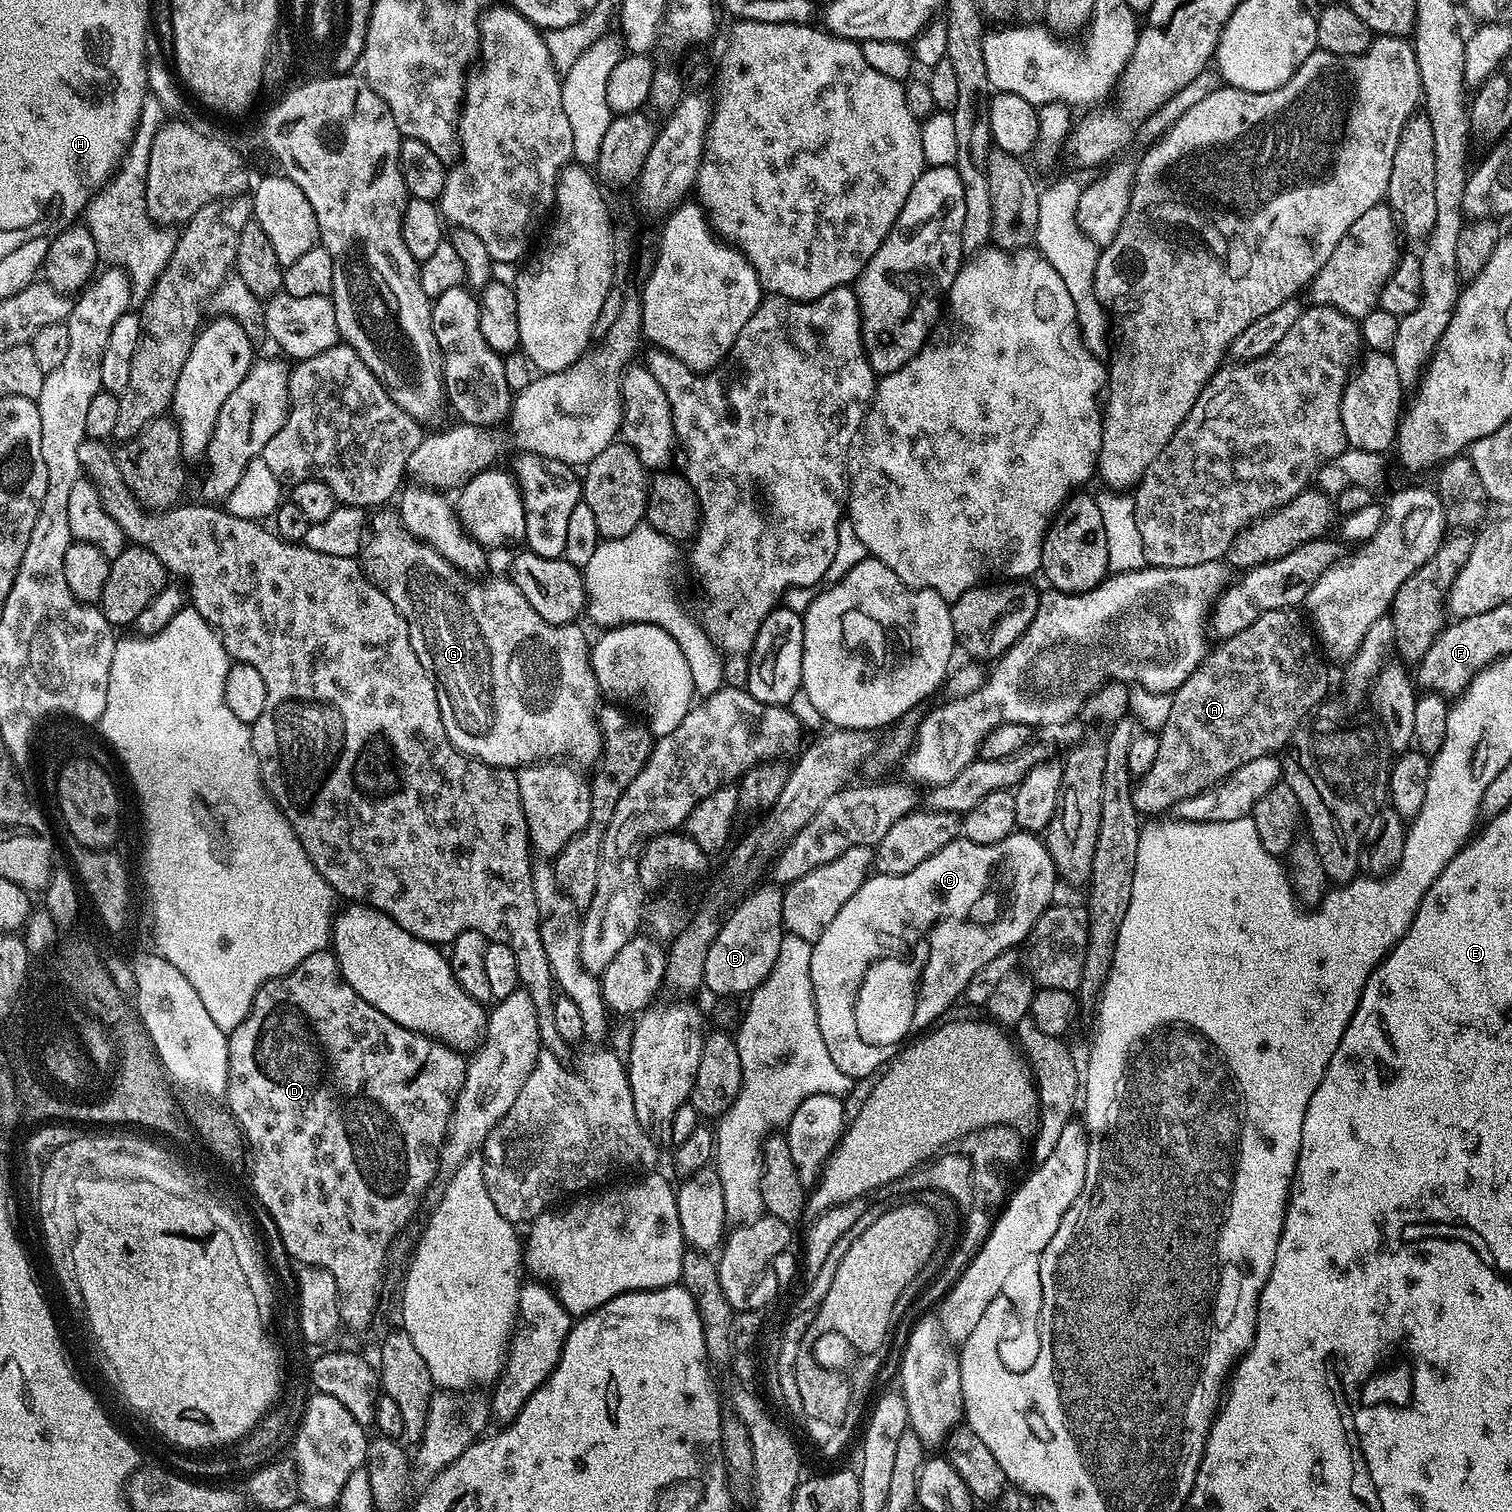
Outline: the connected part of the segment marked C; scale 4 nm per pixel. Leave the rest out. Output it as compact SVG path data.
M1023 830L1013 831L997 844L975 844L963 838L949 839L933 856L927 856L921 864L908 872L898 872L893 876L869 875L868 879L862 882L862 886L858 886L856 893L844 903L842 910L838 910L838 914L834 914L834 918L824 927L822 934L812 944L810 954L808 976L812 980L812 999L816 1002L816 1024L820 1027L824 1051L831 1067L835 1071L837 1068L844 1076L868 1076L872 1071L877 1071L876 1048L895 1049L905 1039L903 1036L911 1030L915 1020L929 1023L928 1025L939 1021L943 1017L940 1015L959 996L961 999L965 995L968 983L974 978L974 974L978 974L978 970L982 970L982 966L986 966L986 962L998 958L998 954L1002 954L1007 948L1016 948L1028 940L1036 919L1046 911L1057 895L1057 881L1054 862L1051 861L1043 839L1031 831Z

